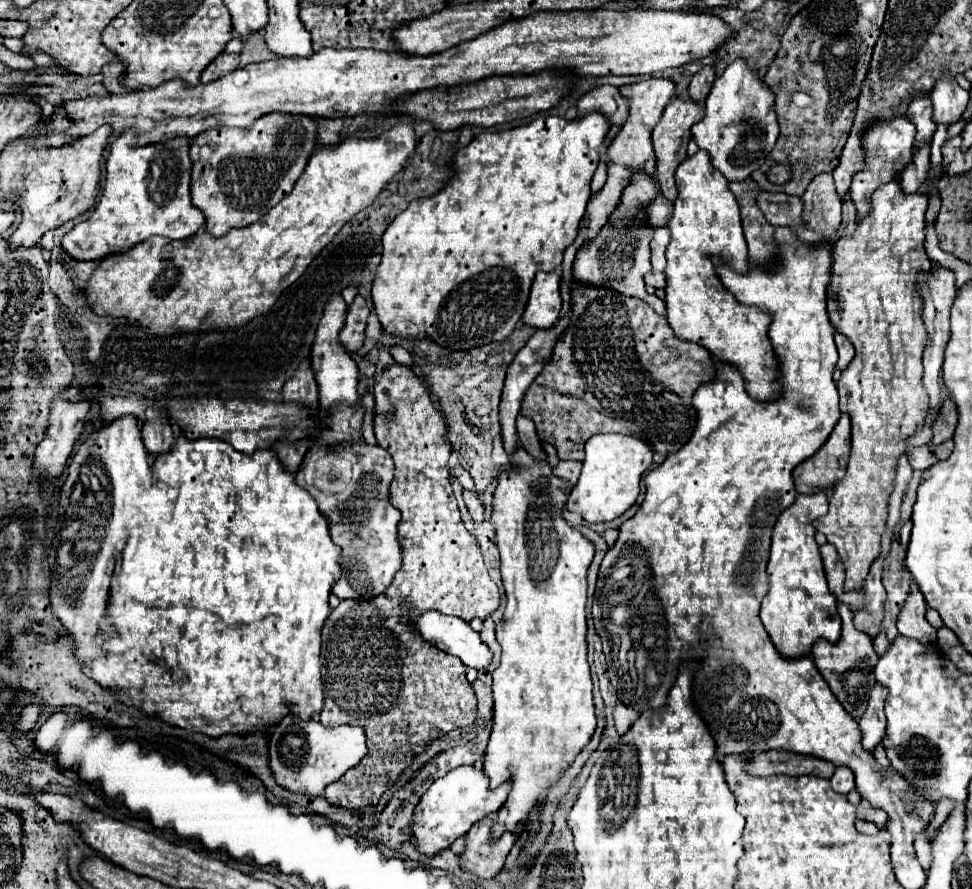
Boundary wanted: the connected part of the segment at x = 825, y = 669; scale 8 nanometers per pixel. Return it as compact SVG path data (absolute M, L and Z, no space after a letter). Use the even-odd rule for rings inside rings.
M839 604L839 616L843 620L843 632L841 632L841 640L837 644L831 644L827 640L819 640L813 646L813 662L817 666L817 670L821 672L821 676L827 680L831 692L837 696L837 700L841 702L841 706L855 718L859 720L865 714L867 708L867 700L869 700L869 692L875 686L875 674L873 668L879 660L879 656L873 650L873 642L867 634L855 630L853 626L853 612L849 610L847 604Z

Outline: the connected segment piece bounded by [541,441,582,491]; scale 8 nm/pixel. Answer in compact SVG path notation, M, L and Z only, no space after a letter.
M541 441L541 443L548 454L554 474L562 479L565 479L568 482L568 487L571 491L576 485L581 474L582 463L577 460L560 460L555 457L555 448L553 445L545 441Z

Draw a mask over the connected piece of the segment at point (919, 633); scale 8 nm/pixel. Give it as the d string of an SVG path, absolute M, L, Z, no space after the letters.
M915 586L899 612L897 630L901 636L915 638L915 640L925 642L925 644L935 644L937 630L925 622L925 610L927 610L925 598L923 598L921 590Z

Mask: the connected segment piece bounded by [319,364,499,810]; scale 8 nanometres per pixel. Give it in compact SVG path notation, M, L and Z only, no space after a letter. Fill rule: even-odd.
M393 364L389 366L387 370L375 374L375 436L377 436L377 444L381 448L385 448L393 462L395 462L395 478L391 482L391 504L401 512L401 522L399 522L399 534L397 534L397 540L399 540L399 546L401 546L401 552L403 552L403 566L401 570L395 574L391 586L377 598L373 598L369 604L365 604L365 608L359 608L359 602L351 602L351 608L347 610L347 622L345 622L345 604L341 602L335 610L331 610L331 614L327 616L325 620L325 626L323 626L323 650L321 650L321 682L323 682L323 692L325 692L325 708L319 716L321 724L323 726L341 726L341 724L349 724L349 726L363 726L365 734L367 734L367 748L369 748L369 754L361 760L359 766L351 768L345 778L341 778L339 782L335 784L329 784L325 788L325 800L333 806L339 806L339 808L347 808L347 810L355 810L355 808L365 808L365 806L375 806L379 802L379 798L383 796L385 790L389 790L399 778L401 774L411 766L413 758L421 752L427 750L427 746L441 738L443 734L455 730L455 728L463 728L463 726L469 726L475 722L475 716L477 716L477 698L475 698L475 692L471 688L471 684L467 682L465 674L467 674L467 668L463 666L463 662L455 656L449 656L441 650L437 650L433 644L425 642L421 638L421 634L411 626L411 620L409 620L409 614L405 614L401 610L401 604L407 602L411 610L423 614L425 610L439 610L441 614L449 614L449 616L457 616L465 622L471 622L473 618L481 618L481 620L487 620L497 608L499 608L499 590L495 586L495 582L491 580L485 564L483 564L483 556L481 556L481 550L479 550L479 544L477 540L467 532L467 528L463 526L463 520L459 516L459 508L457 508L457 500L453 496L453 490L451 490L451 482L449 482L449 470L447 470L447 460L451 456L451 446L447 444L447 424L445 424L445 418L441 416L439 412L439 404L435 402L429 386L425 384L425 380L421 376L415 374L413 368L407 368L407 366L401 366L401 364ZM395 408L395 416L391 420L385 418L385 414Z

